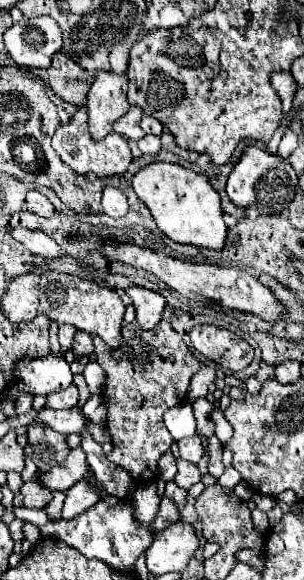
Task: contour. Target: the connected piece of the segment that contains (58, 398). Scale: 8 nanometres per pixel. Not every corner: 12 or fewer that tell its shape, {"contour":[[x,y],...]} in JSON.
{"contour":[[74,382],[50,394],[46,408],[68,410],[78,404]]}

